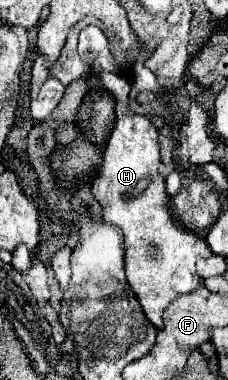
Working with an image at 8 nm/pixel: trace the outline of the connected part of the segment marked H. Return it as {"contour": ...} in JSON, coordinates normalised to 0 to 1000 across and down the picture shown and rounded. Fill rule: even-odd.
{"contour":[[[447,192],[439,203],[509,266],[509,329],[482,350],[439,450],[404,482],[404,508],[447,545],[447,576],[535,603],[553,650],[553,734],[588,771],[614,766],[605,792],[640,834],[711,866],[711,824],[754,787],[781,782],[781,766],[851,766],[886,750],[851,697],[860,682],[912,676],[930,661],[895,629],[807,608],[754,576],[728,482],[702,455],[693,345],[649,308],[570,292],[570,218],[509,192]],[[667,655],[684,661],[684,676],[658,676]]]}

